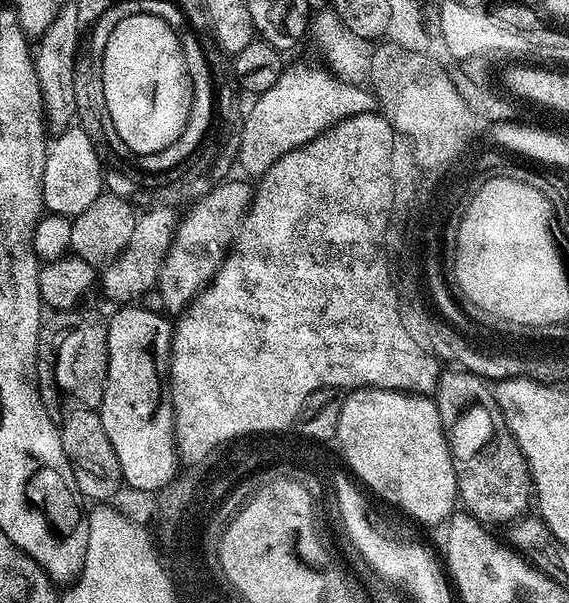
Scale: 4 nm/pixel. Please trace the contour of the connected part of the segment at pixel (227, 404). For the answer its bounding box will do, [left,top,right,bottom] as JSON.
[166,112,442,456]

